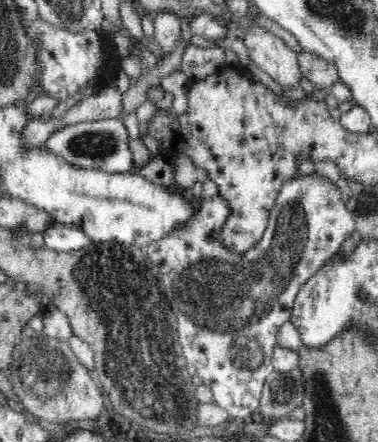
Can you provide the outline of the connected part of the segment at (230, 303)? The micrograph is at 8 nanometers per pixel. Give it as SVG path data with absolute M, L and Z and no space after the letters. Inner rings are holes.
M316 172L298 174L284 184L271 208L263 237L246 253L224 248L217 236L228 214L228 204L220 197L202 199L188 222L170 229L145 249L160 270L165 296L176 314L182 355L196 368L196 380L214 392L215 404L241 423L246 417L257 418L264 382L273 371L271 358L278 330L289 322L296 298L308 280L339 252L342 242L351 237L356 222L344 205L338 186Z

